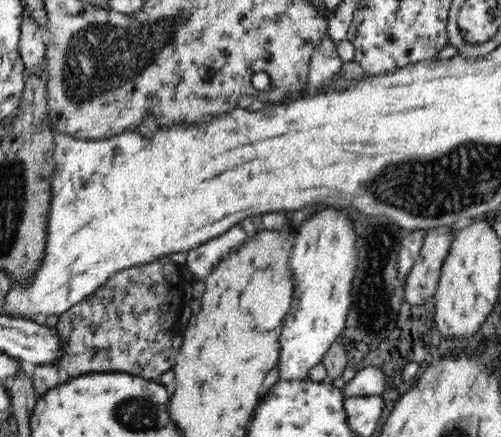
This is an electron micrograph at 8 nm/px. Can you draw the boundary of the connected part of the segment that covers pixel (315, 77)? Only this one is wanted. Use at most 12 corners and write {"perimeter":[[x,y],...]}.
{"perimeter":[[326,33],[310,60],[305,88],[316,94],[344,62]]}

